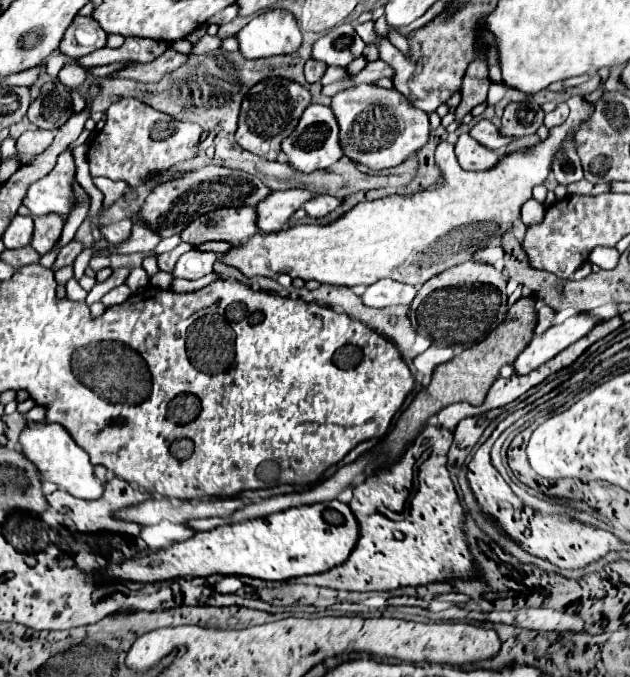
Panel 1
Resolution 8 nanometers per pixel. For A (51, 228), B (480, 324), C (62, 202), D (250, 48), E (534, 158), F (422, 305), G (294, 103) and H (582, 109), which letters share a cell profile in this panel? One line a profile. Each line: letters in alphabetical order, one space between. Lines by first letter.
A
B F
C
D
E H
G

